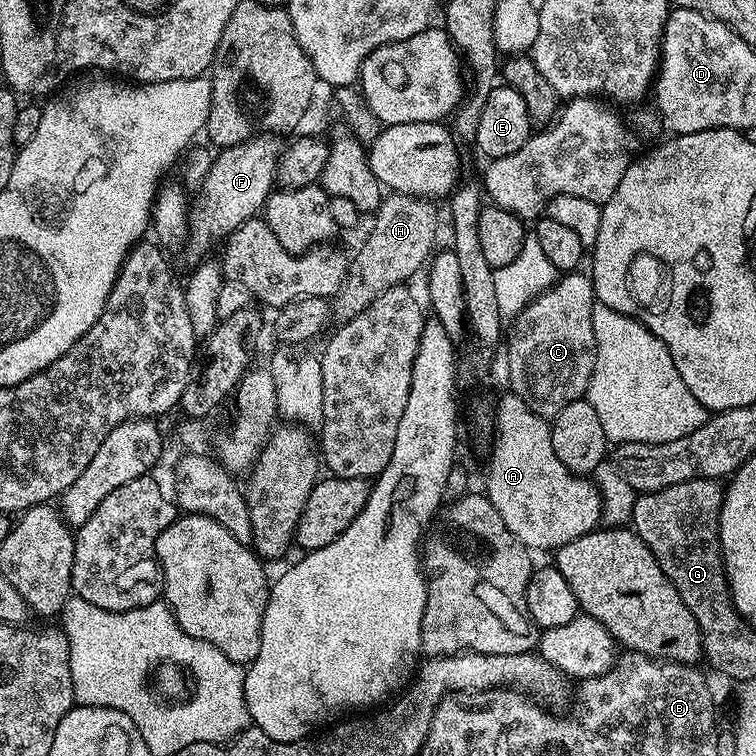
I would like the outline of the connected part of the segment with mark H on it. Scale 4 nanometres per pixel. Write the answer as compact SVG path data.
M388 194L381 199L374 213L376 221L364 240L364 245L350 260L348 274L340 289L330 300L330 316L343 322L362 314L374 298L378 298L390 286L407 285L416 271L423 269L433 255L432 243L436 240L436 208L431 199L423 196Z

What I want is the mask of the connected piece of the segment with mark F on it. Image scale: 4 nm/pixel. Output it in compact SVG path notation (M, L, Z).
M272 134L256 136L253 140L221 148L213 155L210 172L202 186L195 189L188 206L186 249L192 262L207 257L216 239L226 238L263 209L276 184L276 163L282 151L282 144L276 140L279 139Z

